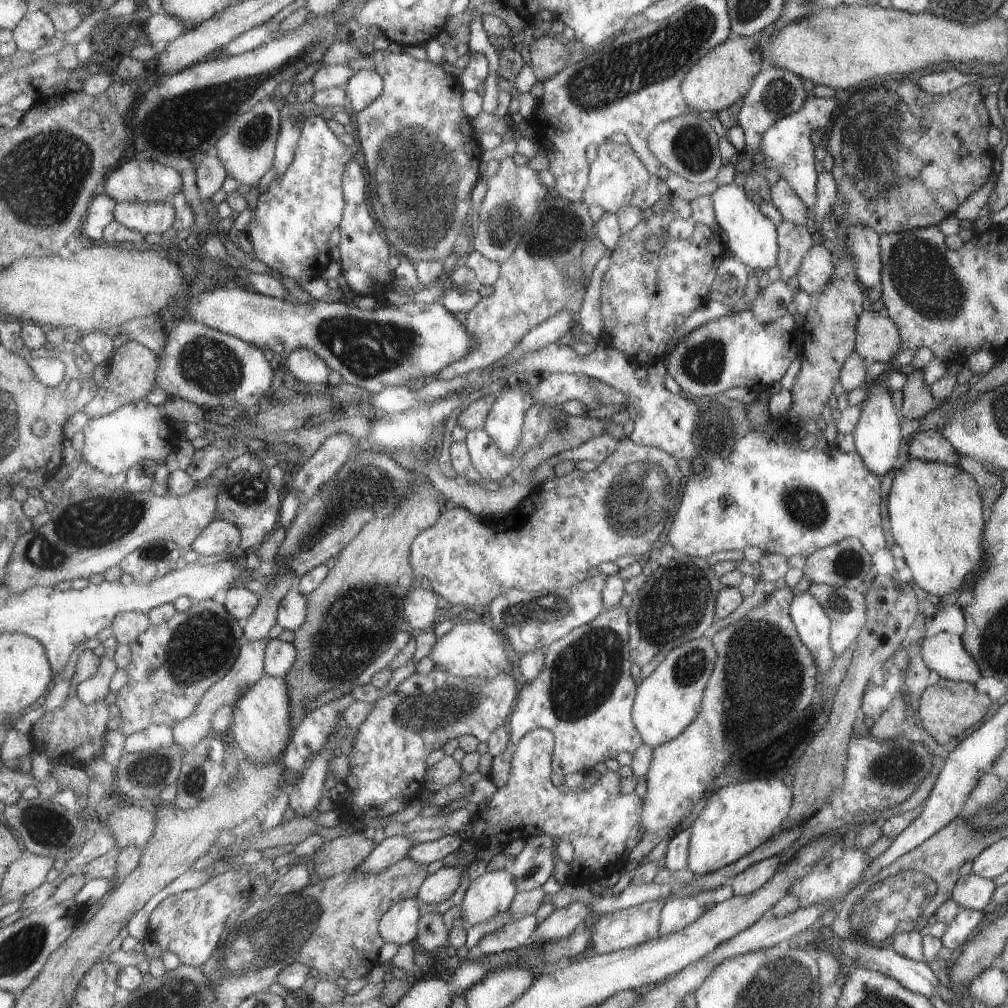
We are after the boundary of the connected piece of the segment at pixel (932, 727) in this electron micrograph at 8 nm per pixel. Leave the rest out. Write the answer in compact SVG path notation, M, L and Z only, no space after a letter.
M939 678L933 686L927 686L921 692L919 706L917 706L917 716L921 720L923 732L935 738L937 734L947 734L949 738L955 738L957 734L965 732L973 724L979 724L989 708L991 698L987 694L981 694L973 684L967 682L953 682Z

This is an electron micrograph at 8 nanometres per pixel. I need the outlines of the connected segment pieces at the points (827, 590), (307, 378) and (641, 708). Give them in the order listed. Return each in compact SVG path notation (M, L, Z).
M811 584L809 594L823 606L831 620L829 648L837 656L855 642L867 620L865 596L849 588L835 588L827 584Z
M297 348L295 352L291 352L285 358L285 368L299 380L299 384L327 384L327 378L333 370L315 350L309 348Z
M709 638L693 640L671 650L671 654L665 654L665 660L657 666L657 670L641 682L633 708L633 720L643 734L645 744L659 748L679 738L695 722L695 718L699 718L711 676L715 674L715 664L717 648Z

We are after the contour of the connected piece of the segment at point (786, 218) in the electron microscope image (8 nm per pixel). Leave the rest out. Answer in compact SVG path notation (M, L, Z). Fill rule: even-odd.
M777 180L771 186L771 204L781 214L783 222L791 222L795 226L803 226L807 222L809 206L791 190L791 186L783 180Z

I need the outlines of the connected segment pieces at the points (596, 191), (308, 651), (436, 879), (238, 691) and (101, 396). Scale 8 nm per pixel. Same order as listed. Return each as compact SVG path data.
M603 142L603 146L599 146L599 156L597 160L591 164L591 182L585 190L585 204L591 206L599 206L603 210L607 210L609 214L617 214L623 208L641 208L643 212L651 210L651 206L659 200L669 198L671 186L667 184L667 180L653 176L643 158L637 154L637 150L631 144L615 144L615 142Z
M425 480L423 486L399 506L397 514L371 522L359 538L339 554L323 586L309 596L307 620L297 630L293 642L299 650L299 658L285 678L289 694L293 694L293 726L305 718L313 704L309 700L313 694L323 694L353 678L357 680L371 664L391 650L397 634L413 632L403 614L405 592L413 588L411 546L419 534L431 530L439 522L443 512L445 502L439 490Z
M445 866L439 872L431 874L423 882L423 886L417 894L417 900L419 900L419 904L441 904L455 894L459 884L461 884L459 868L447 868Z
M267 638L267 640L243 642L241 654L239 654L239 658L237 658L237 662L235 662L235 668L227 674L227 678L223 678L219 684L215 684L215 686L207 692L207 696L203 698L203 702L201 702L201 706L199 706L199 710L197 710L195 716L187 718L187 722L183 722L181 726L173 728L173 730L175 730L175 742L179 742L183 748L187 748L187 752L191 752L201 740L207 738L207 734L213 730L213 716L215 716L215 712L217 712L219 708L223 708L223 706L233 706L233 704L237 704L237 702L243 698L243 694L249 690L249 686L257 684L257 682L267 674L267 672L265 672L265 656L267 656L267 646L269 646L269 642L271 642L271 638Z
M135 340L121 344L109 362L109 370L107 370L103 388L99 390L95 400L89 402L89 406L85 406L83 412L87 414L89 420L95 420L95 418L105 418L109 414L115 414L123 406L143 402L157 388L157 370L159 370L159 358L153 350L149 350L147 346L143 346Z

